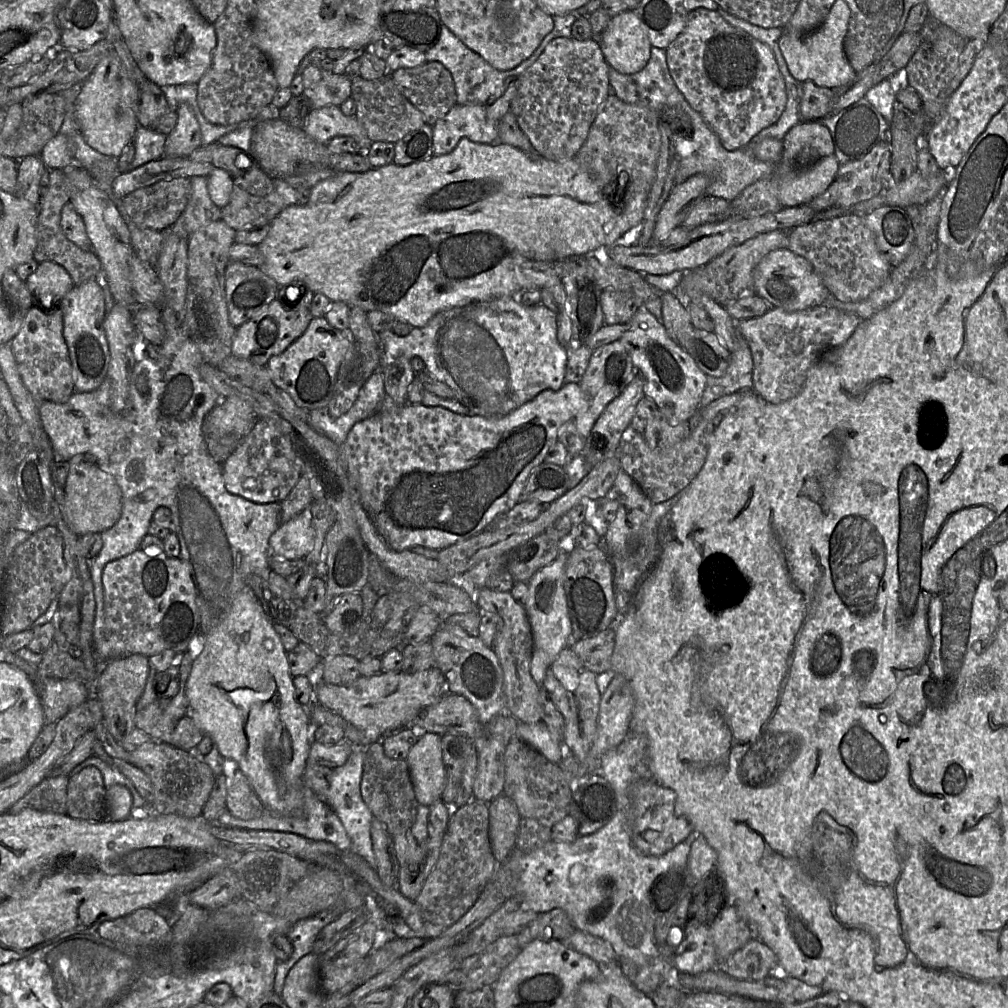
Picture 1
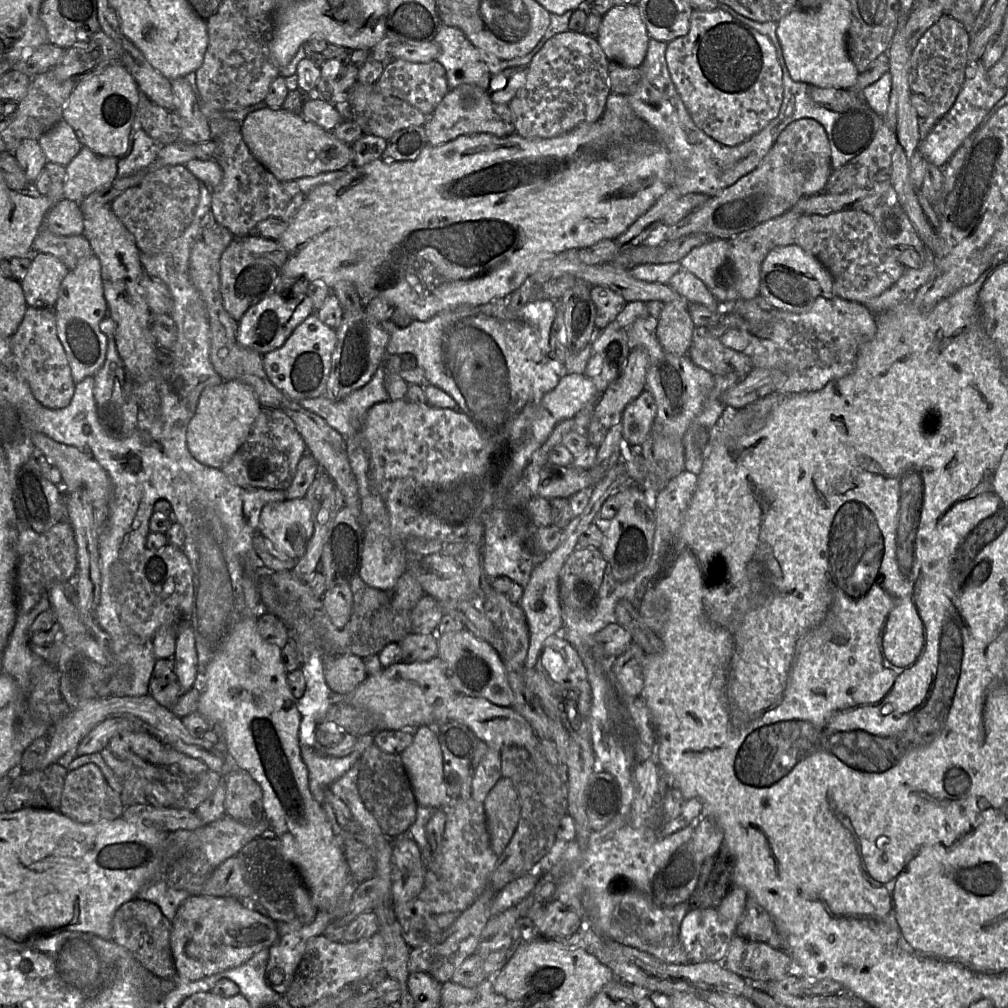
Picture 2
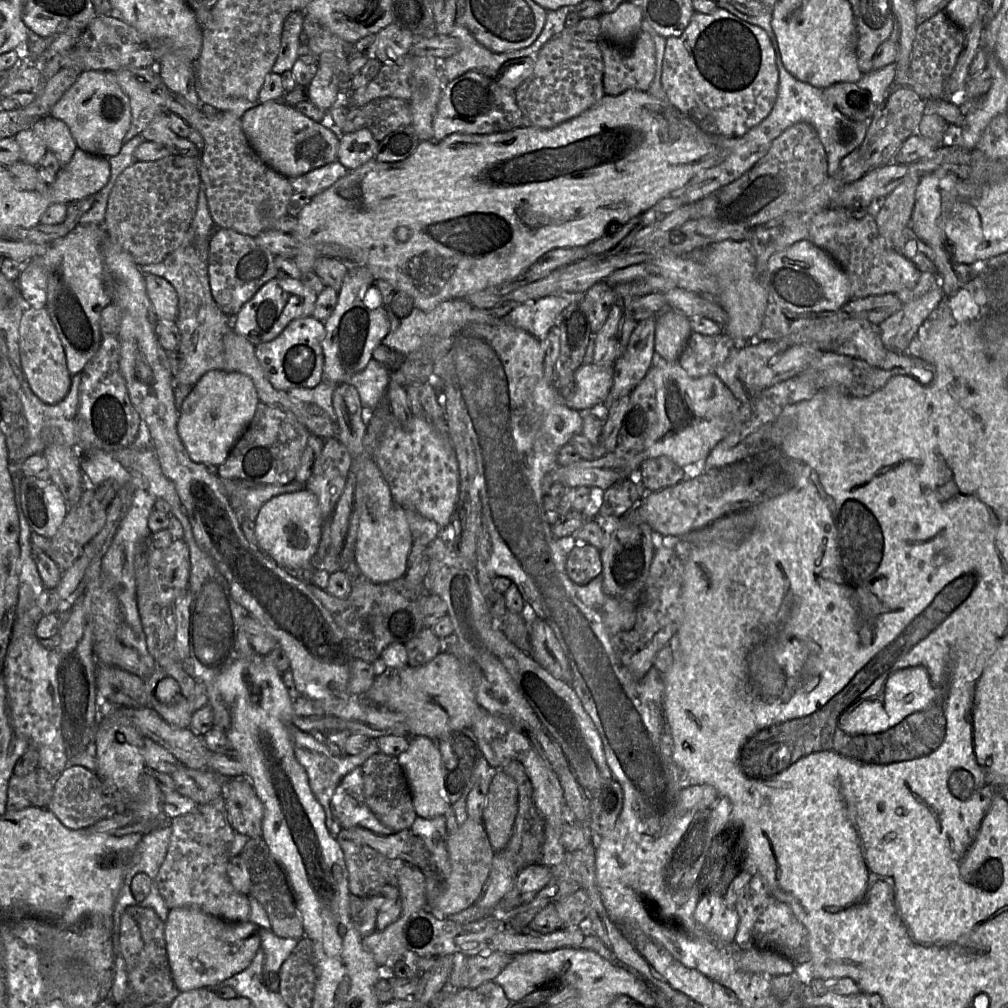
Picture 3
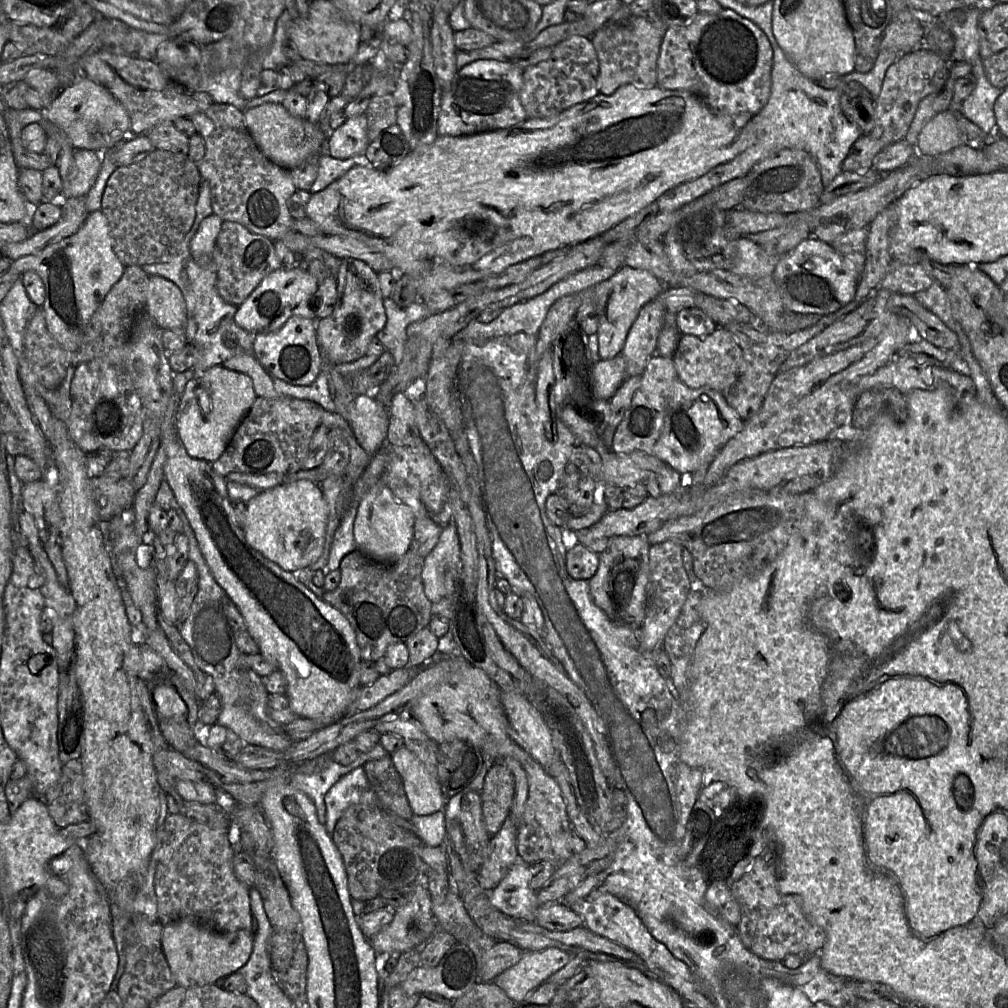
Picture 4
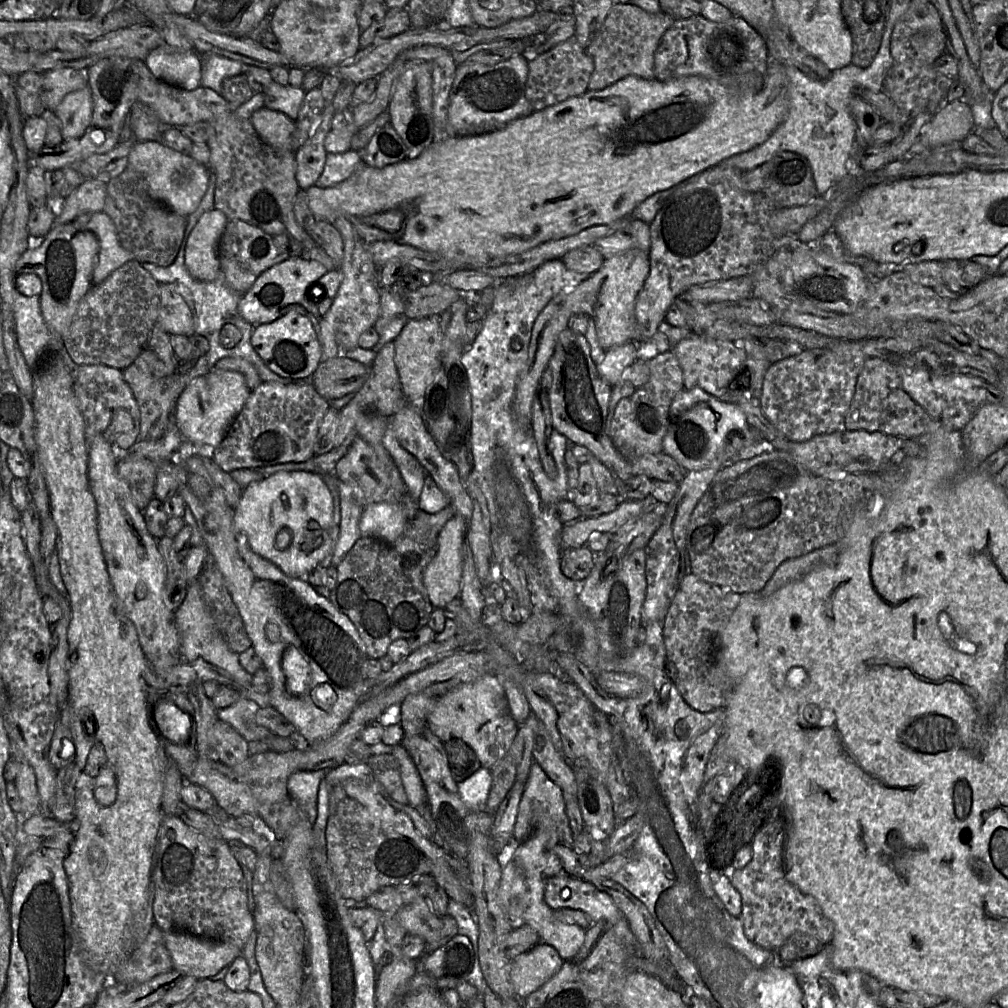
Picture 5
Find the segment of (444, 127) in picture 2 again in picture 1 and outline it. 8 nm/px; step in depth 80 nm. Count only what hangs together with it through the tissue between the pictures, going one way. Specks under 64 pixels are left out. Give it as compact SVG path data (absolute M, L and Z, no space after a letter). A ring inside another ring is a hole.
M456 103L432 126L434 155L450 153L462 138L475 143L498 140L498 122L486 116L486 105Z

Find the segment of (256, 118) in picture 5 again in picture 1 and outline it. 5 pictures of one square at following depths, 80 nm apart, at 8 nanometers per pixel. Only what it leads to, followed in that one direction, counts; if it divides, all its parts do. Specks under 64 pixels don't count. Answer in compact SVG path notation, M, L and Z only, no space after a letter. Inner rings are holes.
M279 118L264 121L252 130L253 135L249 155L272 178L289 177L295 173L315 172L317 168L326 168L334 172L366 172L372 169L372 166L365 156L359 153L349 152L334 153L328 149L327 144L319 143L307 135L304 128L292 127Z

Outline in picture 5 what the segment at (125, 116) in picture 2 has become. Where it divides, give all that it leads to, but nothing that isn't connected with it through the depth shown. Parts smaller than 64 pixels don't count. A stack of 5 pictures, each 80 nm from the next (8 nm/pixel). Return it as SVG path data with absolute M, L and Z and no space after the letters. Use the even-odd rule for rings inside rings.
M90 88L68 93L53 112L60 120L64 141L81 137L91 124L93 116L93 98Z

